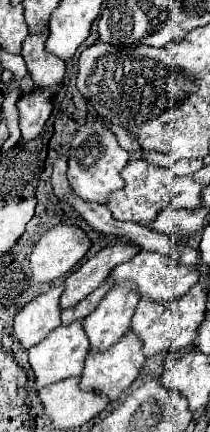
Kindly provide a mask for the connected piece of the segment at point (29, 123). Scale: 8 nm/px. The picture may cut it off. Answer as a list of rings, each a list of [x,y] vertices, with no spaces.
[[[36,89],[28,95],[24,95],[18,101],[18,111],[20,111],[20,131],[22,131],[22,141],[30,141],[34,137],[38,137],[38,133],[42,131],[42,127],[46,125],[46,121],[50,119],[54,109],[54,101],[52,97],[42,91]]]

